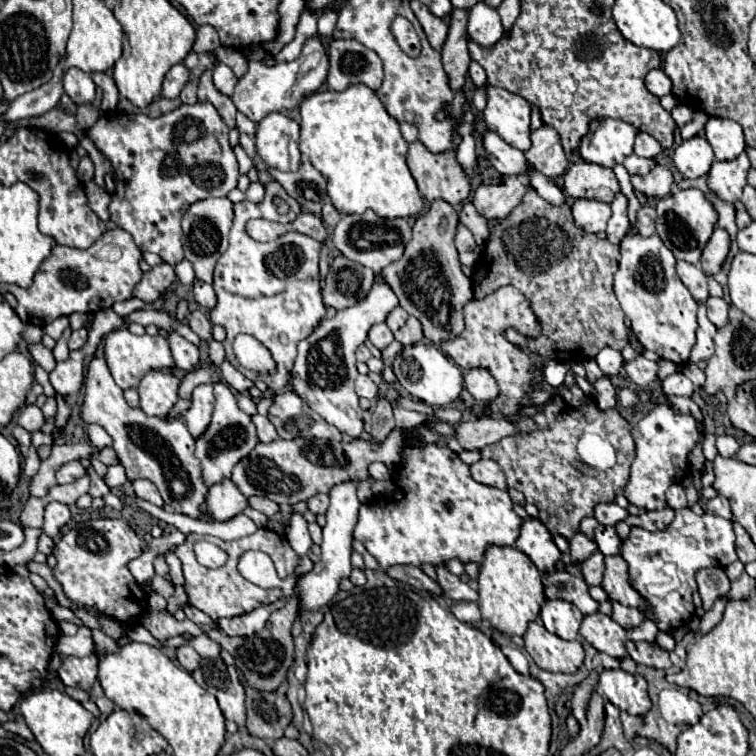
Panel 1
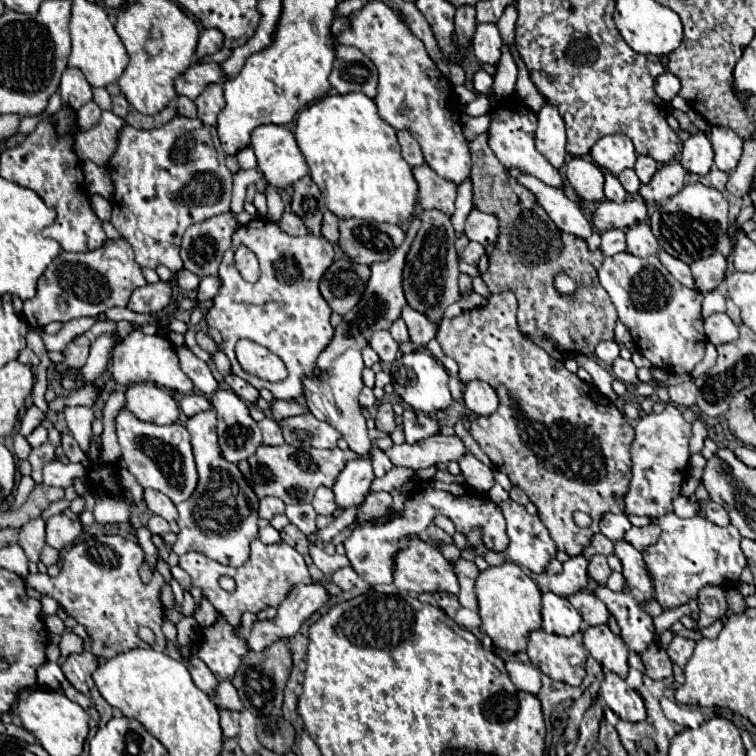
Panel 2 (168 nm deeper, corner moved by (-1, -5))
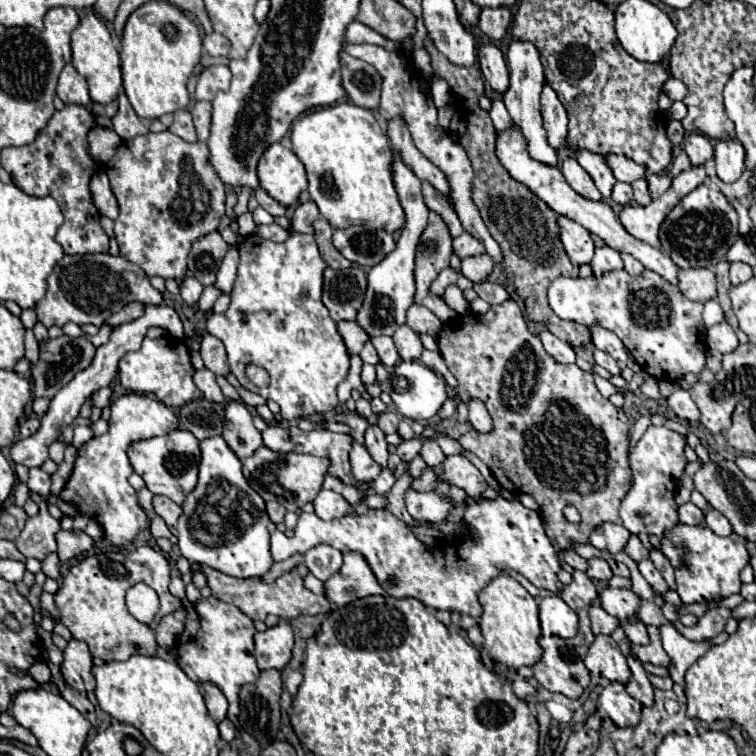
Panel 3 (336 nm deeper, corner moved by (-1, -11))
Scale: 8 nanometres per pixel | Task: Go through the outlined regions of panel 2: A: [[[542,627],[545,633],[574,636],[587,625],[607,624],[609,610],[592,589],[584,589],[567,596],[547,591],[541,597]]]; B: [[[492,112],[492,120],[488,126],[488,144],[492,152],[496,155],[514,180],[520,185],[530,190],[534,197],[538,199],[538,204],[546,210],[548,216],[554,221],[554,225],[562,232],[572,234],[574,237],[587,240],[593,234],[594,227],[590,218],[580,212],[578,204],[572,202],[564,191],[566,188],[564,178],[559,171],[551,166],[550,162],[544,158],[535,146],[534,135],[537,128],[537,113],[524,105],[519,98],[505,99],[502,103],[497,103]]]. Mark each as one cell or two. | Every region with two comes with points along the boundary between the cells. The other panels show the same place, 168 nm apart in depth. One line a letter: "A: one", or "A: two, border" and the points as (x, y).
A: two, border (565, 596), (577, 611), (586, 625)
B: two, border (508, 169), (517, 168), (521, 172), (537, 177), (547, 185), (556, 185), (563, 188)

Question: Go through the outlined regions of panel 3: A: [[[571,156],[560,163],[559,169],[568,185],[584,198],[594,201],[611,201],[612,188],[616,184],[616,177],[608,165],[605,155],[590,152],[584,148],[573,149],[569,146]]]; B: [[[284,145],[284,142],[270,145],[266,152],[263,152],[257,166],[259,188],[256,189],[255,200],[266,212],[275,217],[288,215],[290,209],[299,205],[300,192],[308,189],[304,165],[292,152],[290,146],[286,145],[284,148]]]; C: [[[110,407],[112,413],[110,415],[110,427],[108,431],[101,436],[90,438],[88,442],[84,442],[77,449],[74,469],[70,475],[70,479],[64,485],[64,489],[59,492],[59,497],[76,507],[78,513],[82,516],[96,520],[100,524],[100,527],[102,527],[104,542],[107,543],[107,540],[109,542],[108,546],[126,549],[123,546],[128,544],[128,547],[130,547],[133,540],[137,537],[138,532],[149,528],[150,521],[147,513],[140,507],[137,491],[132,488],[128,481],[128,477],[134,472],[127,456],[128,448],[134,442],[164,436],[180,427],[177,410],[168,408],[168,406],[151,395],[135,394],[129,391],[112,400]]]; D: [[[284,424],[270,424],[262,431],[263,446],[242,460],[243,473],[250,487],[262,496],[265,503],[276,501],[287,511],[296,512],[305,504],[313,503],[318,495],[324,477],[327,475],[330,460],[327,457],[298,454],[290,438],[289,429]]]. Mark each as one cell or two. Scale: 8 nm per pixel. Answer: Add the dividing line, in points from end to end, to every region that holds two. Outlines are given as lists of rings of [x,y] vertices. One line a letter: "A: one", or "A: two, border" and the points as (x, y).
A: two, border (570, 156), (589, 175), (603, 198)
B: two, border (259, 187), (274, 198), (288, 210)
C: one
D: two, border (263, 446), (266, 445), (280, 453), (294, 451)

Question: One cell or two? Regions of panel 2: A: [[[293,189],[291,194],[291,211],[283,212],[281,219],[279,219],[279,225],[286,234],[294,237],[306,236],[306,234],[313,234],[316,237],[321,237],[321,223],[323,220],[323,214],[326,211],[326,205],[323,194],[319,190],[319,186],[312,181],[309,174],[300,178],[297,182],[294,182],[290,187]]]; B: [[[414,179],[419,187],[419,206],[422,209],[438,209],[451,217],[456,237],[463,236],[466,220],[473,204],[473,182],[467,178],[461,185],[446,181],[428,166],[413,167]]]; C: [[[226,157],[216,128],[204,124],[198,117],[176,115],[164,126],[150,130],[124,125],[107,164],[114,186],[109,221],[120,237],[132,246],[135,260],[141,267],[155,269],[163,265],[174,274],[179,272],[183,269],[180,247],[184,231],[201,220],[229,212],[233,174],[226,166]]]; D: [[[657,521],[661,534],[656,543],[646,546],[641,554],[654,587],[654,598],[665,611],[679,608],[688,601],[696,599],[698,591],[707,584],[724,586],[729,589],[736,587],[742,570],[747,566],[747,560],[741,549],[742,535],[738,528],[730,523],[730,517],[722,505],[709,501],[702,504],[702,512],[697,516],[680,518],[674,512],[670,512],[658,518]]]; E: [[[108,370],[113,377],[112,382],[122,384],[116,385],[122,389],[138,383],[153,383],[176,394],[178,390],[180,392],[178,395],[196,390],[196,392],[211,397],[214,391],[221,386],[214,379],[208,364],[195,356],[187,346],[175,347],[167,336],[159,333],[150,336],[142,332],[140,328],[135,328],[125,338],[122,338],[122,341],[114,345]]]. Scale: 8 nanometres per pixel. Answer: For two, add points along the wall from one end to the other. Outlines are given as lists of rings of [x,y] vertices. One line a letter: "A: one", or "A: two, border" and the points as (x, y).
A: two, border (292, 212), (303, 221), (311, 233)
B: two, border (457, 185), (454, 201), (451, 217)
C: one
D: two, border (701, 513), (718, 525), (730, 523)
E: two, border (175, 347), (179, 367), (195, 389)

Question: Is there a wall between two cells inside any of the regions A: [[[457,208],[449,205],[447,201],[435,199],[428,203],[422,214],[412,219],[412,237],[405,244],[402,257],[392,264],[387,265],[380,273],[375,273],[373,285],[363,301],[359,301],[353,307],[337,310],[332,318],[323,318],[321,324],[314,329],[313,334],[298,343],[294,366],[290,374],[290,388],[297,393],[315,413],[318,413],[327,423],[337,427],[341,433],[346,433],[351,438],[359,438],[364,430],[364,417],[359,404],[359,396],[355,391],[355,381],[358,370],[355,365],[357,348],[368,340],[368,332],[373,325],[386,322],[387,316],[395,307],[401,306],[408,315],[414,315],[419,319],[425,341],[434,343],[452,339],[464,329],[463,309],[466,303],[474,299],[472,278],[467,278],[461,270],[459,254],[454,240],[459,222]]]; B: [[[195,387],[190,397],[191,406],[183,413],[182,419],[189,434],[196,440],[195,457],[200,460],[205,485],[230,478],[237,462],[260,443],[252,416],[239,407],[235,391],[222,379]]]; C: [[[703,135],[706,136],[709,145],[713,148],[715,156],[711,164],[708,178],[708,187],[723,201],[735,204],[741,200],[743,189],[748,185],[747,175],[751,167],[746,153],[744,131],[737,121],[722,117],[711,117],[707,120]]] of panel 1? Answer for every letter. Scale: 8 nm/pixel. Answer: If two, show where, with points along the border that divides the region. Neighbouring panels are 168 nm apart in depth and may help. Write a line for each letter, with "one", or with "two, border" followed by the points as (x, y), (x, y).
A: two, border (380, 272), (384, 281), (396, 296), (399, 305)
B: two, border (213, 383), (215, 401), (211, 418), (208, 427), (195, 439)
C: two, border (745, 151), (743, 150), (730, 160), (715, 160)

